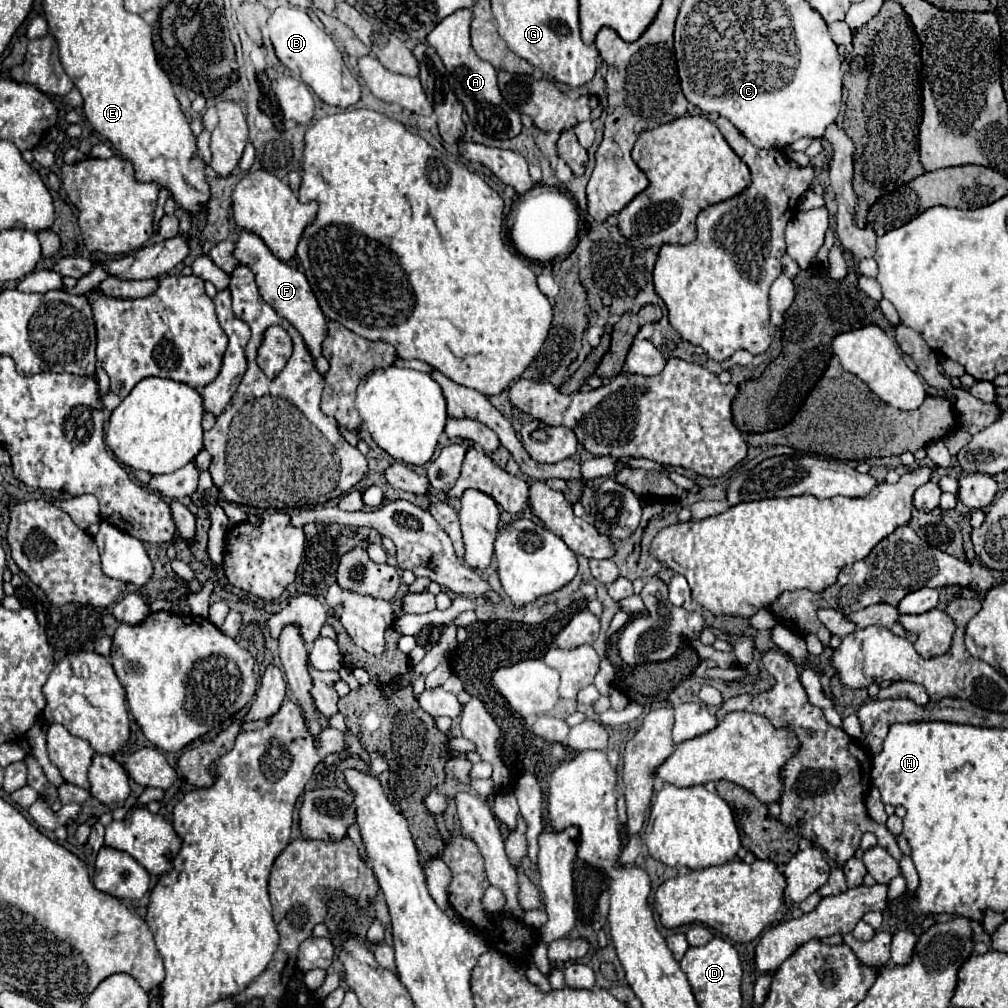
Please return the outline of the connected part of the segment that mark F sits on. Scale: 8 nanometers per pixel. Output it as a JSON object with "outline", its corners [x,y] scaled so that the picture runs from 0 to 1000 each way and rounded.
{"outline":[[[241,230],[239,236],[235,238],[233,242],[233,256],[247,264],[253,272],[253,278],[255,278],[255,286],[257,286],[257,292],[259,296],[263,296],[263,300],[281,315],[285,315],[295,327],[297,331],[301,333],[307,349],[314,355],[318,353],[318,339],[324,331],[324,319],[322,319],[322,313],[309,290],[309,284],[303,276],[303,272],[299,272],[297,268],[285,264],[283,260],[279,260],[277,256],[273,256],[269,252],[269,248],[265,246],[265,242],[251,230]]]}

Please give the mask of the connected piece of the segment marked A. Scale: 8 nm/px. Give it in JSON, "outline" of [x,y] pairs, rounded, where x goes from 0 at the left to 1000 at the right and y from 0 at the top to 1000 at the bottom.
{"outline":[[[461,8],[449,12],[445,18],[441,18],[430,28],[430,32],[424,36],[424,42],[428,48],[432,48],[432,52],[439,60],[443,67],[445,85],[451,91],[451,95],[457,99],[457,103],[461,105],[461,111],[469,127],[477,131],[479,135],[493,137],[493,139],[505,139],[505,137],[511,137],[519,127],[517,113],[509,107],[499,107],[501,103],[499,103],[499,95],[493,85],[491,67],[471,54],[467,40],[465,40],[467,16],[469,16],[467,10],[461,10]]]}

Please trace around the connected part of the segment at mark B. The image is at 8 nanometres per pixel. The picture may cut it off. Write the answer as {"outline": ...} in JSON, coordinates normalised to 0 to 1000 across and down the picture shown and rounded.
{"outline":[[[283,6],[275,8],[269,18],[267,18],[267,32],[269,32],[269,42],[273,48],[275,58],[279,60],[281,65],[287,69],[293,69],[299,79],[311,87],[311,91],[326,105],[334,107],[346,107],[356,101],[358,97],[358,85],[354,77],[342,67],[340,56],[328,36],[316,28],[303,10]]]}

